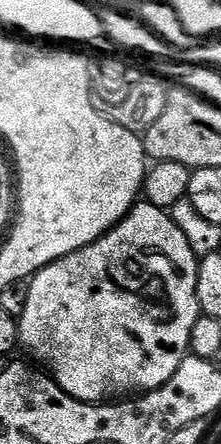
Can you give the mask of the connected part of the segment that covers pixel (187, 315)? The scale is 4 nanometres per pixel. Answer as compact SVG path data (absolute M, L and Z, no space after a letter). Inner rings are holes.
M139 202L130 209L130 213L123 220L93 240L80 250L52 262L47 268L41 268L29 281L28 306L24 306L24 314L17 317L18 343L24 349L27 348L36 359L37 363L61 386L72 398L83 400L86 404L100 404L113 401L115 398L125 397L127 394L145 394L164 386L172 374L180 366L180 362L186 359L190 352L190 335L192 326L196 326L200 309L198 295L196 294L196 278L198 277L199 258L194 256L188 239L176 222L171 213L165 208L157 208L145 202Z

